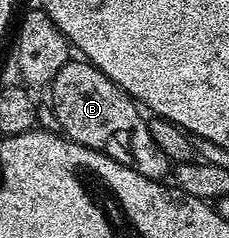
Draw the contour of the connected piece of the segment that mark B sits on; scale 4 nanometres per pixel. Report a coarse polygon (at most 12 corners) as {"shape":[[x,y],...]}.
{"shape":[[70,59],[51,92],[60,132],[139,171],[170,176],[138,102]]}

